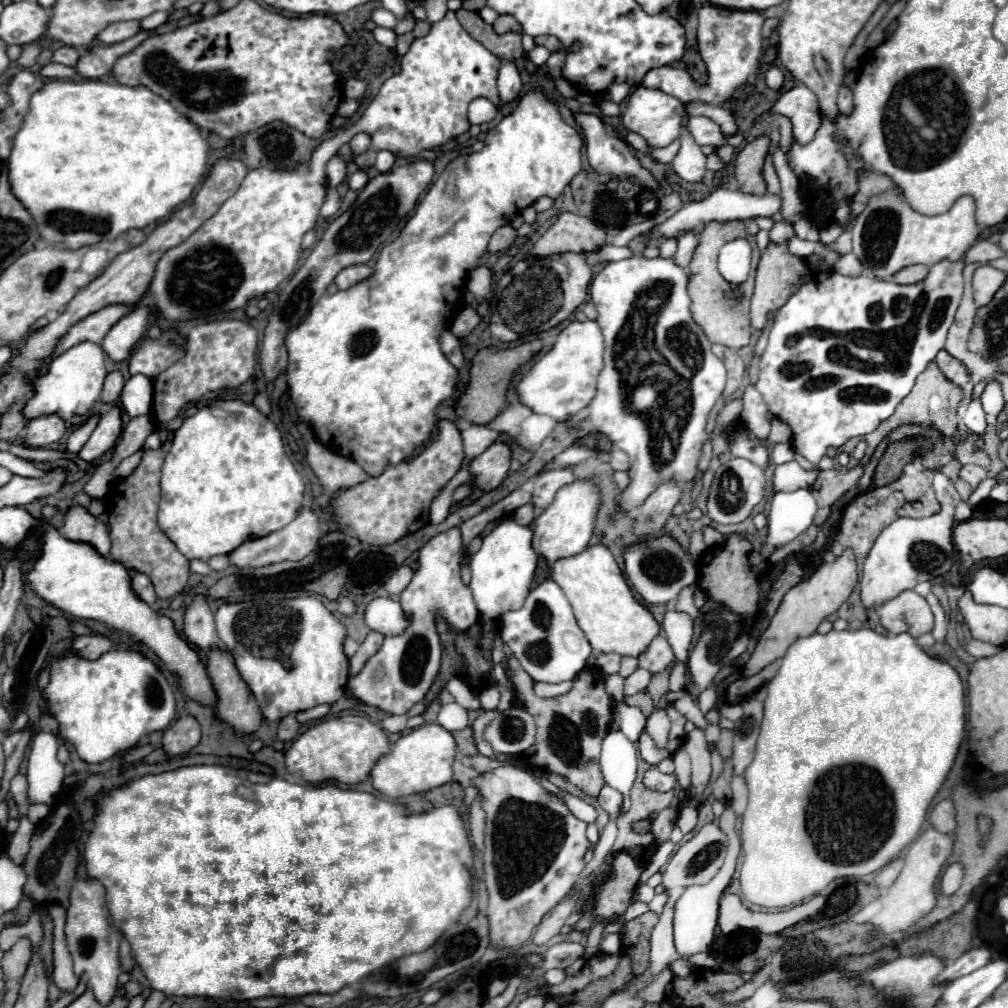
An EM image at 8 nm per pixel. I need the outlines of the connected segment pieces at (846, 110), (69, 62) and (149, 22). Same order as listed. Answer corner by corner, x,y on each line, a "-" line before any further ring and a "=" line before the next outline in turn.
841,86
837,104
839,104
839,112
841,114
845,114
845,116
851,114
851,110
853,110
853,96
851,96
851,90
847,86
=
61,46
61,48
53,50
53,56
51,56
51,62
65,64
65,66
75,66
77,60
79,60
79,52
71,46
=
155,12
155,14
141,20
141,28
143,30
153,30
153,28
161,26
167,20
167,16
169,16
169,12

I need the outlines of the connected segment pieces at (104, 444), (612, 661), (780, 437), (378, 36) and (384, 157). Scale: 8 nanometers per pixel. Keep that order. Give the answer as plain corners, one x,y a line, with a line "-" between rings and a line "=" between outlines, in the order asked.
113,408
99,420
95,432
91,434
91,438
87,440
87,444
81,448
77,456
83,462
93,462
101,458
107,450
115,446
119,434
121,434
121,412
119,408
=
597,654
595,666
604,676
617,674
621,666
621,656
619,654
=
773,418
773,424
771,424
771,434
769,438
765,440
767,446
775,446
775,444
781,444
781,442
791,442
791,428
779,420
779,418
=
375,28
375,30
373,30
373,38
375,38
379,44
387,46
387,48
395,48
397,34
395,34
393,30
389,30
389,28
=
377,154
377,160
375,160
375,170
377,172
389,172
391,166
395,162
395,156
393,154

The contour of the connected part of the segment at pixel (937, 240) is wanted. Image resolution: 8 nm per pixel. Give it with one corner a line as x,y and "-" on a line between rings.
893,186
867,198
865,210
851,226
851,234
853,254
863,264
863,272
891,280
897,270
911,264
931,266
941,260
959,260
979,240
981,230
975,220
975,200
971,196
961,196
945,214
923,216
909,206
903,190

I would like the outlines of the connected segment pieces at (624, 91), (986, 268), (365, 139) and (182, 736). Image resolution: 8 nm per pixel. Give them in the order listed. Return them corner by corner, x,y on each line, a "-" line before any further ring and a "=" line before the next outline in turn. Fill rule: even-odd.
613,82
611,86
609,86
609,92
611,92
611,96
613,96
613,100
617,102
617,104
621,104
621,100
629,94
629,86
627,86
627,82
=
983,264
975,270
973,274
973,292
975,292
975,304
977,306
985,306
991,302
993,294
999,290
999,286
1005,282
1007,274
989,266
989,264
=
357,134
357,136
353,136
349,146
351,146
353,154
363,154
371,148
371,138
369,138
369,134
=
181,716
171,728
163,732
161,748
167,756
183,756
199,744
201,730
193,716

